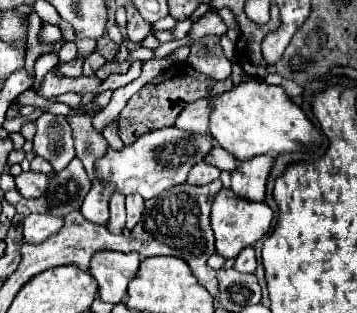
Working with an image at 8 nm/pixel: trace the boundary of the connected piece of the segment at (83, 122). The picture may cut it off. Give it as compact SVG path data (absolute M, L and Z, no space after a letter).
M67 115L67 121L73 129L73 145L75 157L83 163L91 181L97 181L95 175L95 161L107 153L107 139L101 131L97 131L91 123L91 115Z

